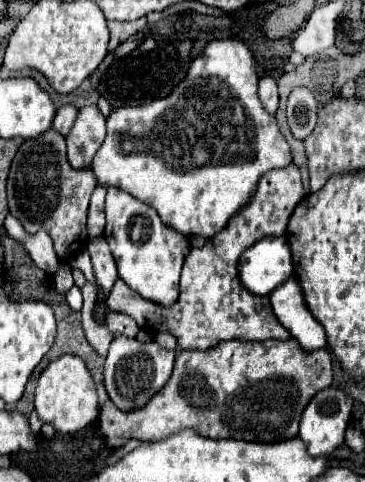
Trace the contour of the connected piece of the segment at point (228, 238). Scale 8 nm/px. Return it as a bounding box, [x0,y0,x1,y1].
[106,163,304,351]

